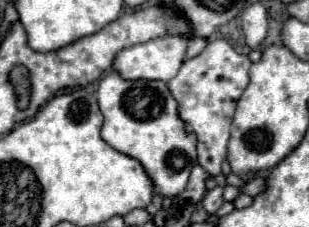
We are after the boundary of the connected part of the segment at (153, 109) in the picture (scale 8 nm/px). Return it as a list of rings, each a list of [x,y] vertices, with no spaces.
[[[111,72],[99,82],[97,102],[105,118],[101,138],[111,148],[141,162],[153,182],[155,194],[163,198],[181,194],[197,162],[197,152],[193,136],[185,132],[177,116],[177,102],[167,84],[159,80],[123,80],[117,72]]]

